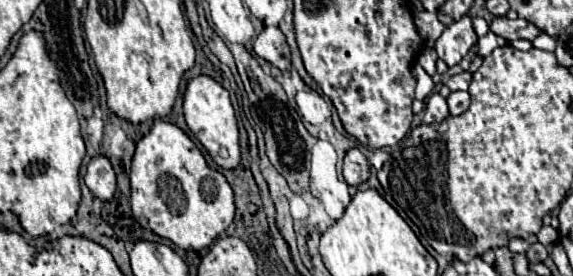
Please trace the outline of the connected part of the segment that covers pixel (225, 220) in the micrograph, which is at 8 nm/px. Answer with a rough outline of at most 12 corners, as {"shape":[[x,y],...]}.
{"shape":[[174,124],[132,158],[136,222],[182,250],[234,220],[234,194]]}

